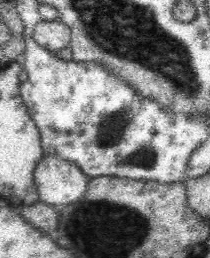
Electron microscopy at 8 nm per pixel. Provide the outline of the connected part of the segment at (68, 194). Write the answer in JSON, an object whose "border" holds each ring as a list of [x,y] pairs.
{"border":[[[56,155],[42,156],[33,172],[39,200],[54,207],[78,202],[86,192],[89,179],[76,163]]]}

